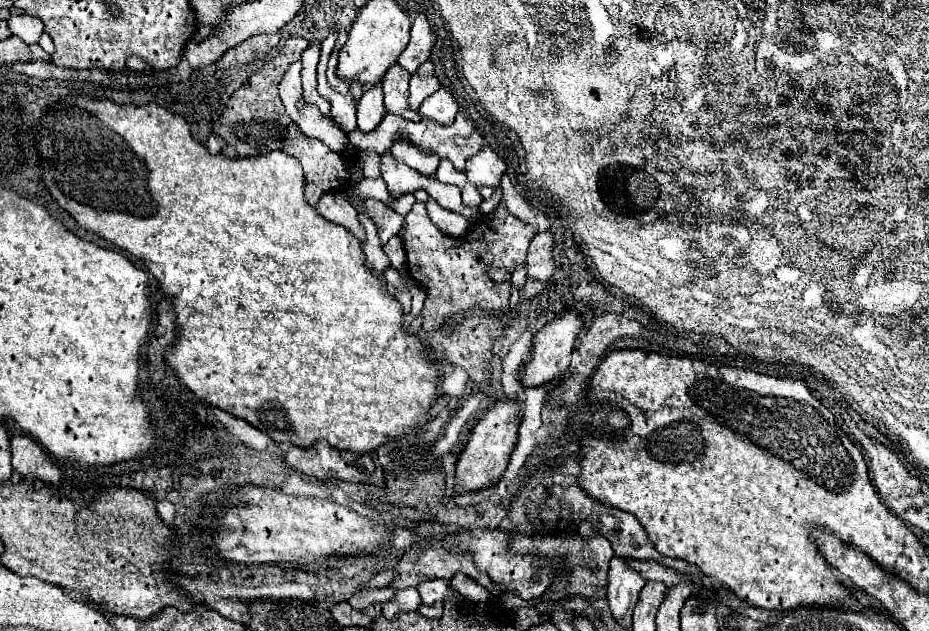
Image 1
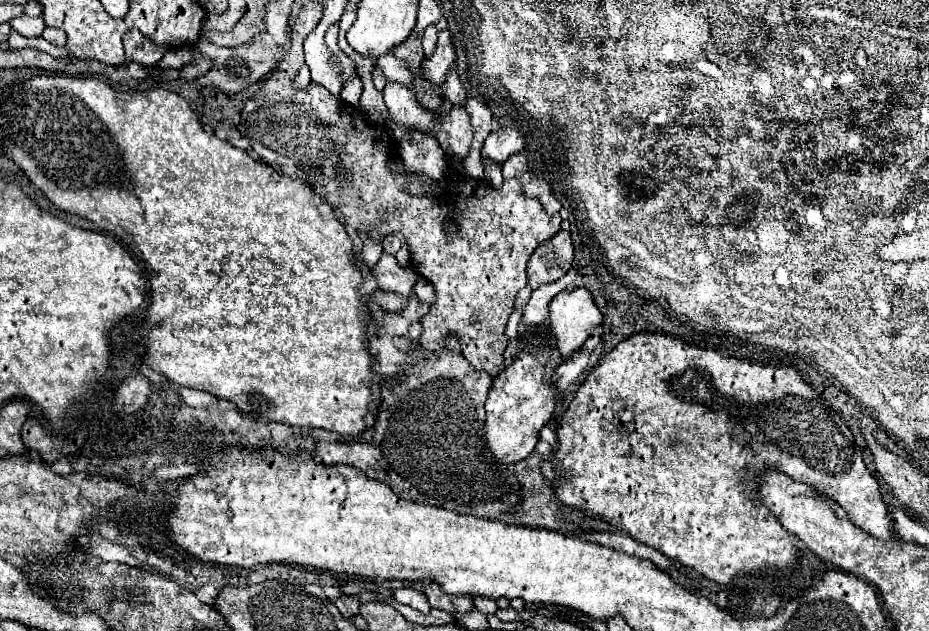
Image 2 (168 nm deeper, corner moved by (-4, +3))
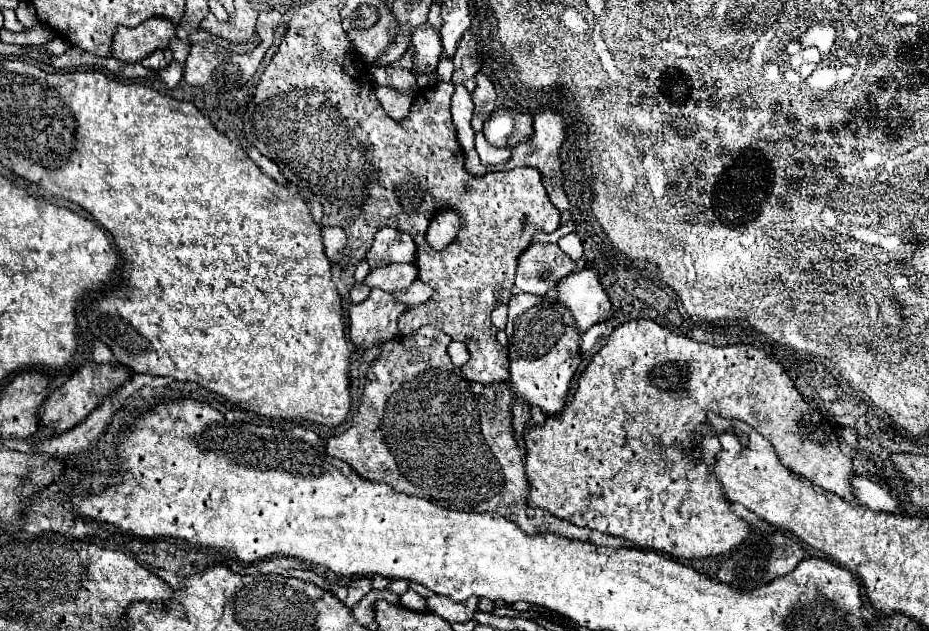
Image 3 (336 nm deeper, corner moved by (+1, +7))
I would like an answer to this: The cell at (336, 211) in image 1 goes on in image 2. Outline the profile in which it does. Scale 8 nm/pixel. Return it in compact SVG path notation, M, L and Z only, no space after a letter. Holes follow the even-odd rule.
M358 231L358 235L360 235L362 245L364 245L362 251L360 251L360 257L362 257L362 261L364 261L368 267L374 267L374 265L378 263L378 259L380 259L382 245L376 243L376 241L372 241L370 237L364 237L364 231Z

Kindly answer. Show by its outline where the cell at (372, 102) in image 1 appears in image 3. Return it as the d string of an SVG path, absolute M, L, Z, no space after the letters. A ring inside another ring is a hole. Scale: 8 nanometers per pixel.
M423 23L415 29L413 37L411 37L411 45L415 47L415 59L413 59L413 71L421 71L421 73L429 73L437 67L439 57L443 55L443 47L441 47L441 35L435 27L431 27L429 23Z

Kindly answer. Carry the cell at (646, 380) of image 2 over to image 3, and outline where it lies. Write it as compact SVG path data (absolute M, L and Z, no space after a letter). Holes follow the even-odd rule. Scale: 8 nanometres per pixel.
M633 319L609 335L607 345L591 359L581 375L573 399L559 413L549 415L543 425L525 429L525 477L531 487L527 507L545 509L577 527L587 525L589 529L621 537L637 547L673 557L703 559L729 553L749 537L749 525L729 509L719 481L703 467L713 465L717 439L701 439L703 463L691 461L689 447L697 445L695 427L707 421L707 411L751 425L771 441L779 461L787 469L851 503L857 501L849 485L853 465L841 451L835 427L831 429L831 425L823 423L825 417L803 399L783 365L753 345L735 343L715 347L677 335L657 321L653 323L653 319Z

